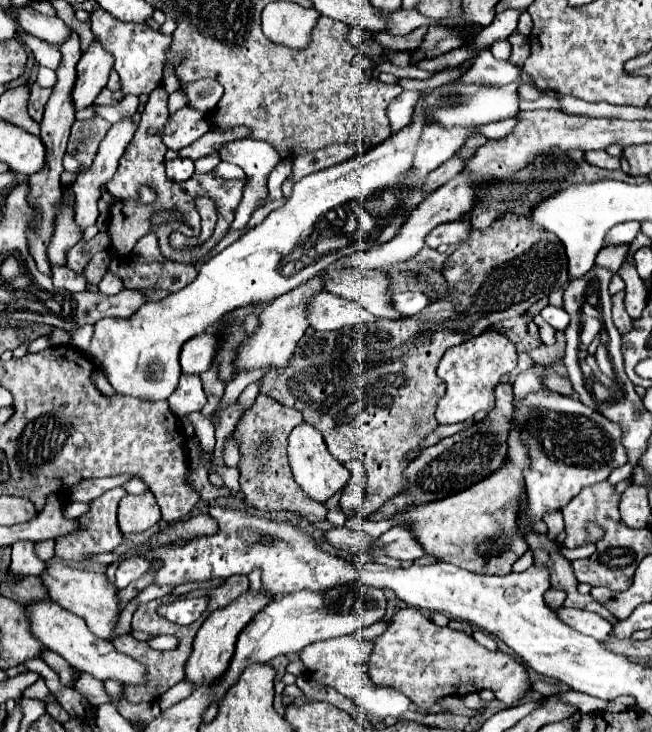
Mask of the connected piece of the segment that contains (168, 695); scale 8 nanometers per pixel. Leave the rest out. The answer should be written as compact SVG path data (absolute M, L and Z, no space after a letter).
M181 680L177 686L169 688L169 690L159 698L159 706L161 706L161 710L167 710L169 706L173 706L173 704L185 700L187 696L193 694L193 690L195 690L195 684L193 684L191 680Z

